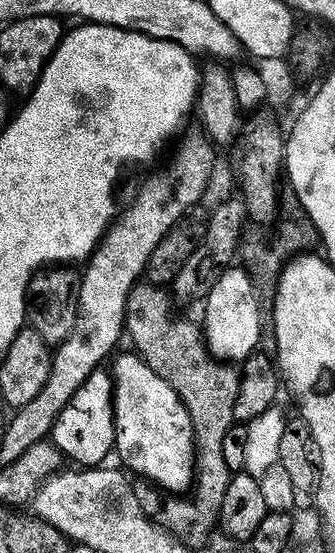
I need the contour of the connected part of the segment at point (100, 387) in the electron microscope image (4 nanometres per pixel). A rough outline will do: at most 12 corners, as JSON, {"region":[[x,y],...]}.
{"region":[[99,366],[55,418],[67,461],[114,448],[114,377]]}

